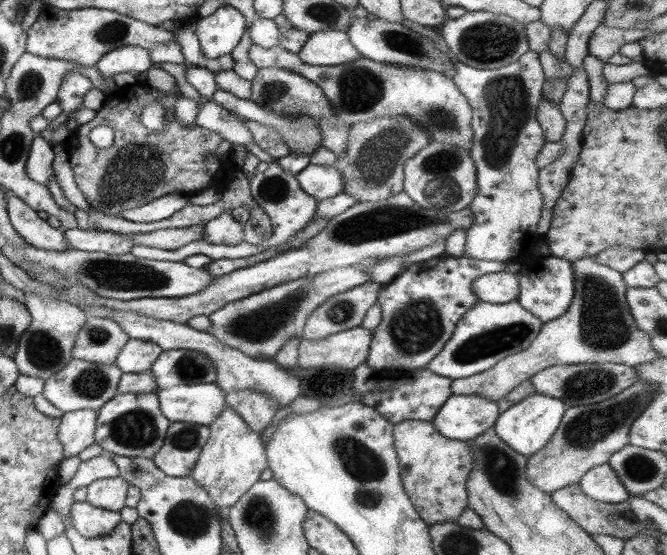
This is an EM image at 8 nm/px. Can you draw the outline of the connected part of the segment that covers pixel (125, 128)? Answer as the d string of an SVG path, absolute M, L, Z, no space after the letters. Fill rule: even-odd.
M139 79L138 82L133 83L133 85L127 85L122 87L115 86L113 89L112 94L107 96L106 99L103 101L101 108L95 113L95 117L93 119L87 121L85 124L79 125L75 132L72 139L68 139L66 141L66 149L67 154L69 154L69 165L71 165L71 171L73 171L74 181L77 185L79 191L81 191L81 196L85 197L85 201L93 207L93 209L97 209L97 211L101 211L105 213L105 215L113 215L113 216L121 216L121 211L126 211L127 209L131 209L133 207L137 207L139 205L147 204L151 202L151 200L155 200L161 196L165 196L167 194L177 193L179 196L184 197L191 197L192 194L197 193L199 191L207 190L209 188L222 188L225 187L225 184L221 185L220 182L214 182L209 179L209 175L205 173L205 158L207 158L207 154L213 154L225 169L229 169L231 172L234 172L235 169L232 167L231 162L229 161L229 150L231 150L231 143L227 142L227 140L223 140L219 134L215 134L215 132L211 132L211 130L207 130L207 128L201 128L197 125L189 125L189 127L183 127L181 123L177 123L177 114L175 110L175 96L177 96L177 86L174 87L173 91L171 91L171 95L164 95L163 93L157 91L150 85L144 82L143 79ZM151 101L157 101L157 103L161 103L163 105L163 109L165 109L165 126L163 126L163 130L161 132L153 132L153 130L147 130L141 122L139 122L139 113L141 113L141 109L147 105L147 103ZM99 125L107 125L113 129L113 144L109 146L109 148L95 148L91 142L89 142L89 138L87 135L92 128Z

